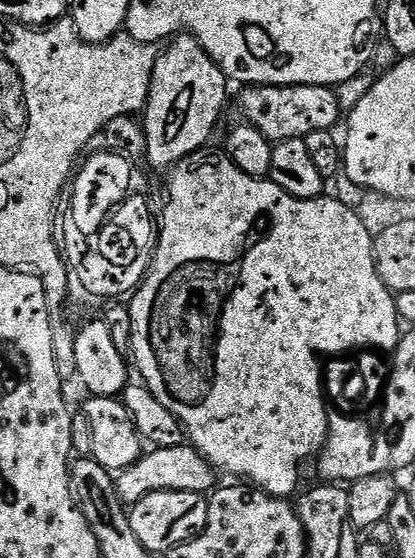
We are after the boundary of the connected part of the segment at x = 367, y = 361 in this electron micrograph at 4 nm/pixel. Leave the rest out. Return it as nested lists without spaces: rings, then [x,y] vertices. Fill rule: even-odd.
[[[362,342],[362,346],[342,346],[342,350],[314,350],[320,392],[318,398],[324,400],[326,418],[347,421],[368,418],[370,411],[386,397],[386,385],[390,379],[388,363],[393,357],[394,349],[391,346],[377,346],[375,342]]]

